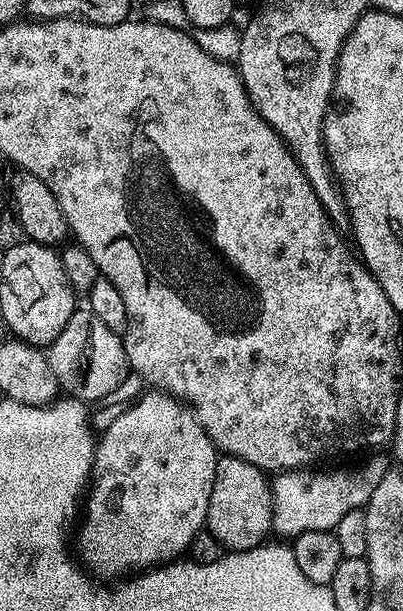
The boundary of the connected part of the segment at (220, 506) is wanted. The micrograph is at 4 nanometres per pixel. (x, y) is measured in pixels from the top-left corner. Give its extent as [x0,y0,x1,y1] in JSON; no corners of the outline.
[207,454,271,552]

